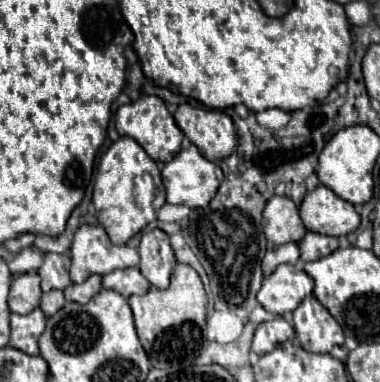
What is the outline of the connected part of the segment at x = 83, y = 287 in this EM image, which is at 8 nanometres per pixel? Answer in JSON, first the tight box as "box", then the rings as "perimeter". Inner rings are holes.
{"box":[64,274,102,304],"perimeter":[[[94,274],[90,276],[86,282],[82,284],[70,284],[66,290],[64,290],[64,296],[68,302],[78,302],[78,304],[86,304],[92,296],[96,296],[102,288],[102,276]]]}

